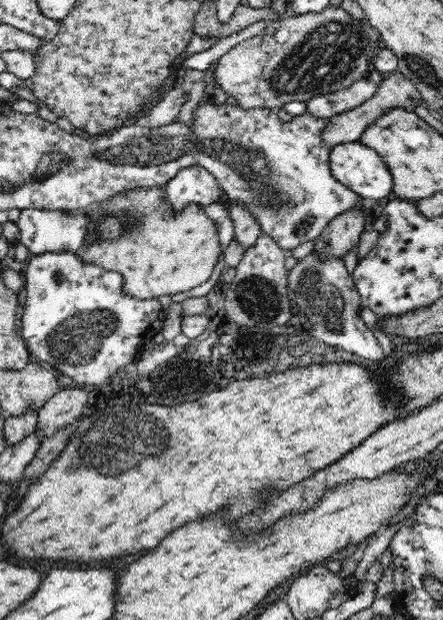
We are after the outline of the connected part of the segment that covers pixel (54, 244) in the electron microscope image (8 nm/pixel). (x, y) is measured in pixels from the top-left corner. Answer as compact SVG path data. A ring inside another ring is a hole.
M24 209L20 211L17 221L20 230L18 240L35 255L56 253L60 246L68 246L70 253L76 253L87 240L86 224L88 219L86 219L85 211L72 212L68 215L55 210Z

